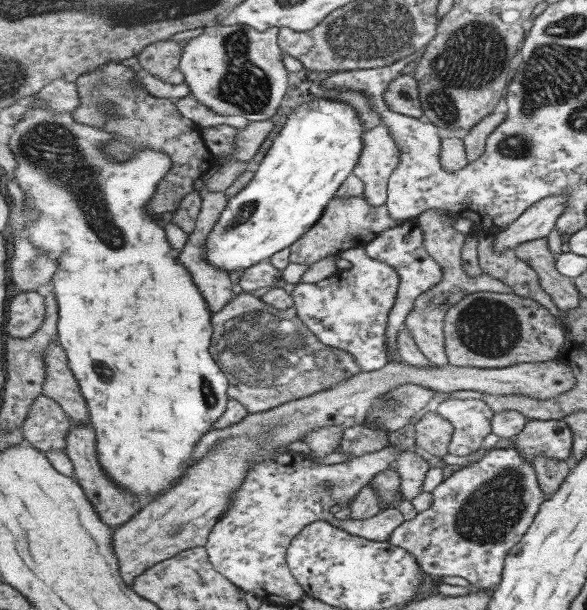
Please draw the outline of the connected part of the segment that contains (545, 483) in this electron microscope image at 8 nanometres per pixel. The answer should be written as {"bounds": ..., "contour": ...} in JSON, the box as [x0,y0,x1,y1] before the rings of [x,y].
{"bounds":[531,456,569,499],"contour":[[[534,456],[531,464],[537,477],[538,487],[545,499],[560,487],[569,472],[568,464],[563,459]]]}

